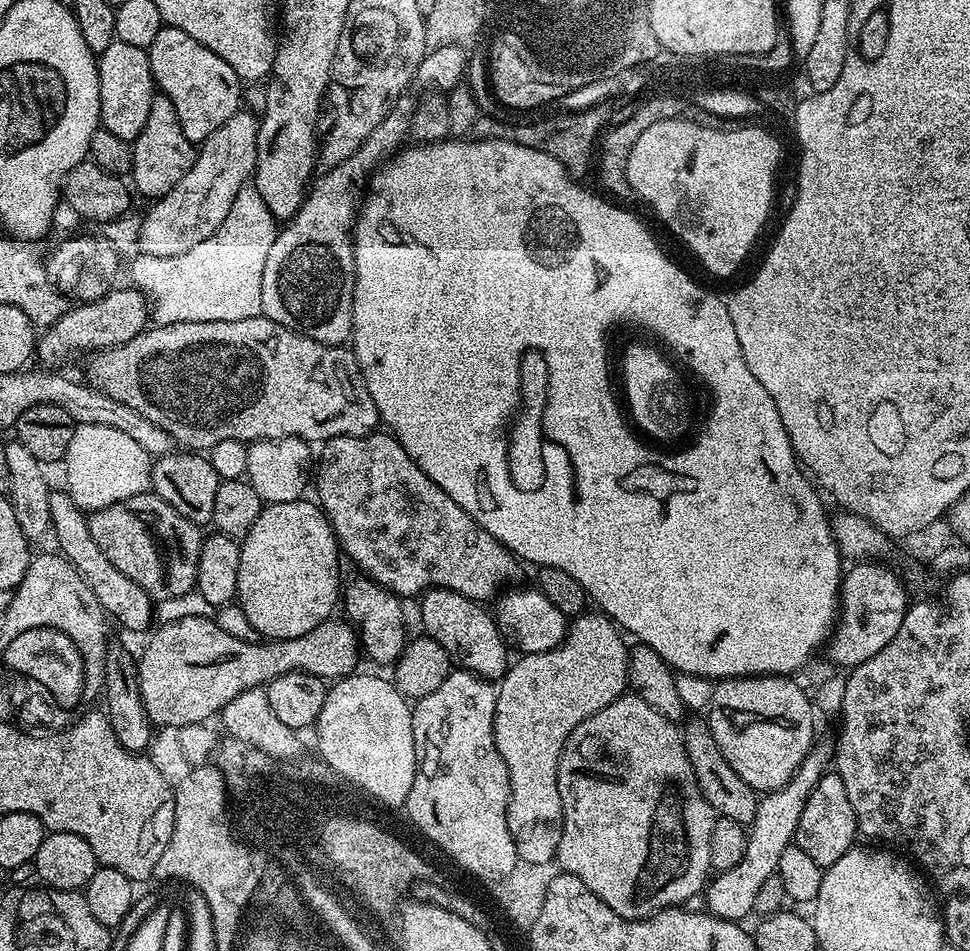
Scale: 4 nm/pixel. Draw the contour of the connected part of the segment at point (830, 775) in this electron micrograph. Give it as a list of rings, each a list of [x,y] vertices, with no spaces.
[[[835,770],[825,771],[821,780],[816,783],[810,798],[806,798],[806,806],[802,810],[802,818],[798,822],[795,844],[822,869],[830,867],[842,854],[846,854],[858,840],[858,829],[854,818],[854,806],[850,806],[850,798],[846,795],[846,786]]]

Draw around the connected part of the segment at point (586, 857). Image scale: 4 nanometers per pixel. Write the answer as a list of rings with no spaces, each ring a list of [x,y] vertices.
[[[625,694],[618,697],[614,702],[610,702],[610,706],[598,710],[598,714],[586,718],[586,722],[582,722],[569,734],[558,762],[558,794],[562,798],[566,835],[558,842],[555,863],[561,864],[559,867],[563,871],[574,874],[574,878],[582,878],[582,882],[586,882],[586,890],[606,902],[606,906],[610,906],[610,910],[614,910],[614,914],[618,914],[623,920],[644,920],[663,908],[687,905],[686,902],[691,896],[696,896],[699,892],[701,895],[705,891],[713,871],[710,862],[710,834],[714,834],[714,822],[718,817],[698,786],[694,766],[690,766],[690,758],[686,754],[681,729],[673,721],[658,714],[654,706],[646,706],[640,696]]]

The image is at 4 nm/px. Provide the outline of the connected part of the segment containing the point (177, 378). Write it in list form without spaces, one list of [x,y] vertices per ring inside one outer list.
[[[263,314],[245,318],[242,321],[178,322],[148,326],[134,338],[130,338],[130,342],[120,344],[117,348],[107,349],[103,356],[104,365],[101,366],[100,372],[104,376],[94,380],[95,387],[110,398],[124,402],[126,406],[130,406],[130,410],[136,410],[138,414],[142,414],[142,418],[148,418],[150,422],[154,422],[154,426],[160,426],[162,430],[166,430],[166,434],[170,434],[172,441],[177,445],[185,444],[188,447],[185,449],[188,450],[207,450],[218,442],[226,442],[226,438],[253,442],[282,440],[288,436],[297,436],[307,442],[315,442],[314,440],[325,442],[335,436],[367,436],[369,433],[375,433],[381,423],[378,406],[374,406],[374,398],[370,398],[370,390],[366,390],[366,382],[360,373],[356,355],[351,350],[344,346],[314,342],[314,338],[306,338]]]

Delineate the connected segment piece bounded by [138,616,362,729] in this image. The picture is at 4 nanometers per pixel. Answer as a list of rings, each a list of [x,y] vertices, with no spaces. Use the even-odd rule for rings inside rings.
[[[187,616],[161,623],[160,629],[157,627],[147,637],[148,645],[138,656],[146,714],[153,725],[180,729],[188,724],[211,721],[211,716],[213,719],[238,694],[251,688],[264,688],[282,674],[305,672],[325,682],[343,680],[357,671],[356,663],[362,660],[362,645],[351,623],[336,619],[325,620],[310,630],[310,634],[267,642],[242,642],[242,638],[226,634],[215,619],[206,616]]]

